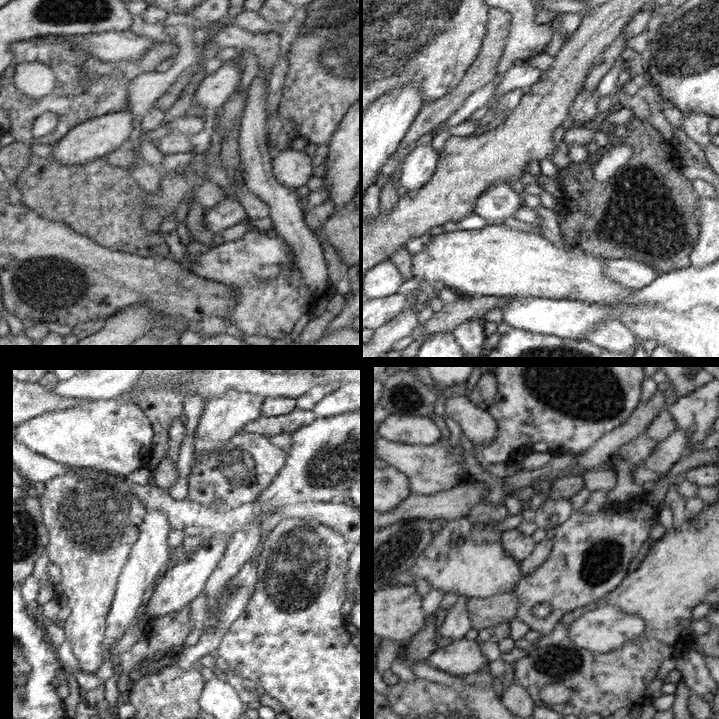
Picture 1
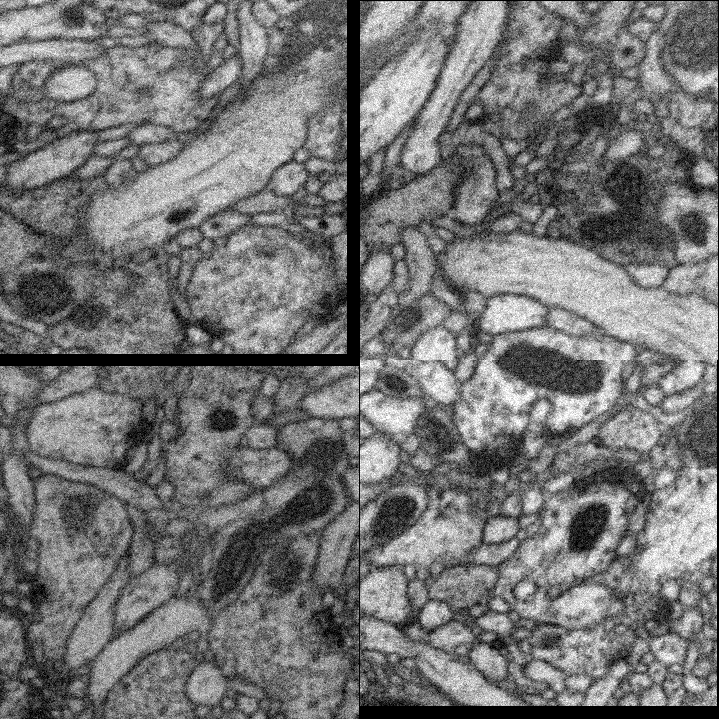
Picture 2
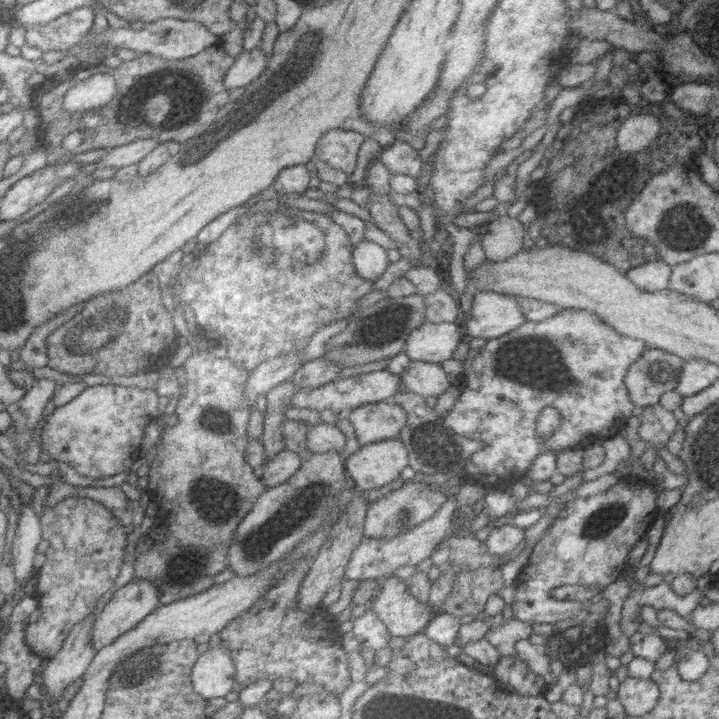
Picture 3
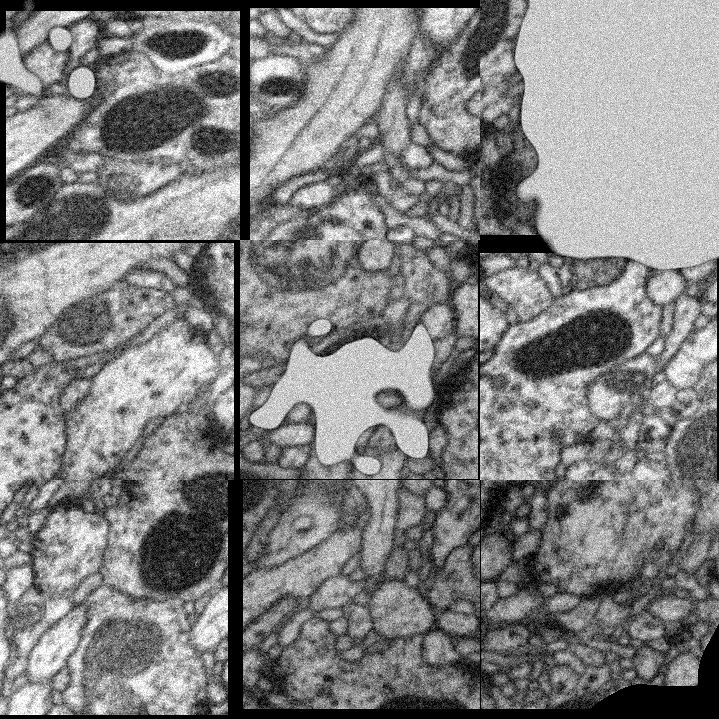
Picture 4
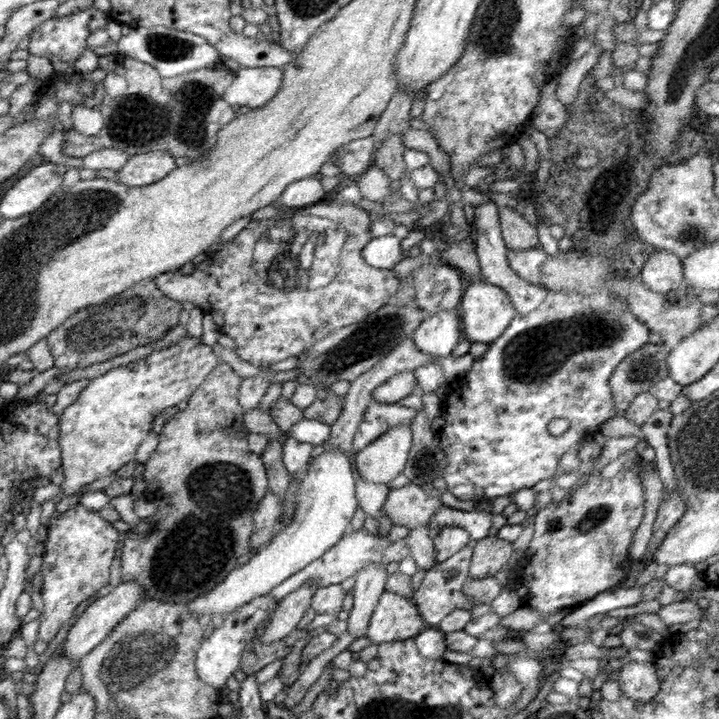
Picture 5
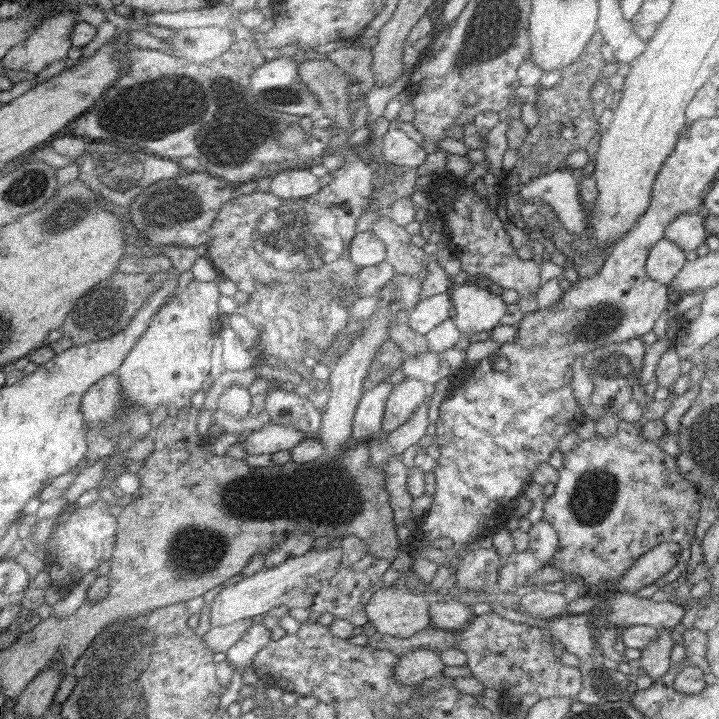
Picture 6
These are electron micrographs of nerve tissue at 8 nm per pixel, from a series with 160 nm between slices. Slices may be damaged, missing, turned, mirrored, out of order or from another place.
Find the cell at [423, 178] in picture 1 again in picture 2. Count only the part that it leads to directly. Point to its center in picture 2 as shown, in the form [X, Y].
[480, 28]

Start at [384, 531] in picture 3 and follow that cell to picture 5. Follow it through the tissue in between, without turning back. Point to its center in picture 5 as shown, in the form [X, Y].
[411, 507]

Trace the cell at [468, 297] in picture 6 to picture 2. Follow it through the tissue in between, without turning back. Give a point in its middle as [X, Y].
[504, 314]

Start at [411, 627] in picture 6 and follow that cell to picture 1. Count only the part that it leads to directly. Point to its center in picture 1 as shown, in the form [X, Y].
[395, 613]

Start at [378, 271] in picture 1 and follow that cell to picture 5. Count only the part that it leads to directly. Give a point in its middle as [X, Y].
[384, 253]

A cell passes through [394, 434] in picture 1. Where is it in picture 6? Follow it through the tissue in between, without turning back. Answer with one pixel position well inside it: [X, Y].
[368, 418]

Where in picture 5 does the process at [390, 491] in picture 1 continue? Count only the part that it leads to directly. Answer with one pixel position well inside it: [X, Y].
[386, 459]

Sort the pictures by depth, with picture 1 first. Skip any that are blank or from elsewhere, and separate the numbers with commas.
1, 2, 3, 5, 4, 6

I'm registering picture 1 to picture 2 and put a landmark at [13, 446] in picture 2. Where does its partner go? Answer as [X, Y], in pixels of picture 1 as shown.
[27, 450]

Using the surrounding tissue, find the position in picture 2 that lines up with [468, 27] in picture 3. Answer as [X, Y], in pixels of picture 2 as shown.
[479, 14]

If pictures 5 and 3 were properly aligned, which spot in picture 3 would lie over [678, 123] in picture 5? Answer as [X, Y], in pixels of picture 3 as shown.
[676, 120]

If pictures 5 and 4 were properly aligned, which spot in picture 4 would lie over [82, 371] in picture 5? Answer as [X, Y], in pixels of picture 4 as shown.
[76, 367]

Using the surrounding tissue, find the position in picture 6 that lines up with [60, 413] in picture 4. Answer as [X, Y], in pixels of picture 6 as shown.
[74, 403]

